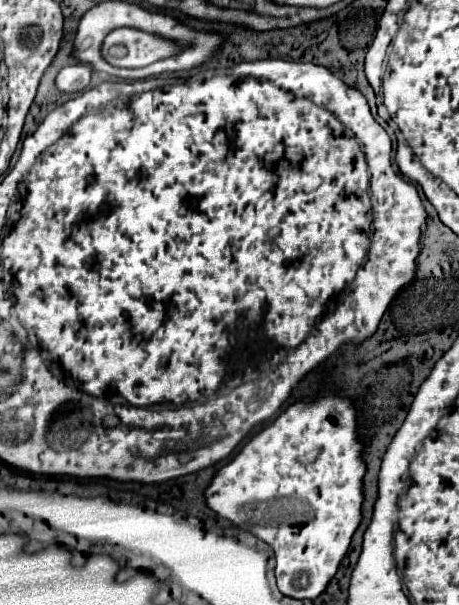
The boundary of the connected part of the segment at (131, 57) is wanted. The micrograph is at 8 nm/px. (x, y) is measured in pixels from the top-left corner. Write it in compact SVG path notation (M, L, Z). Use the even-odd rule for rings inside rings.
M113 29L103 41L103 57L115 67L145 67L177 53L179 47L167 39L137 29Z

